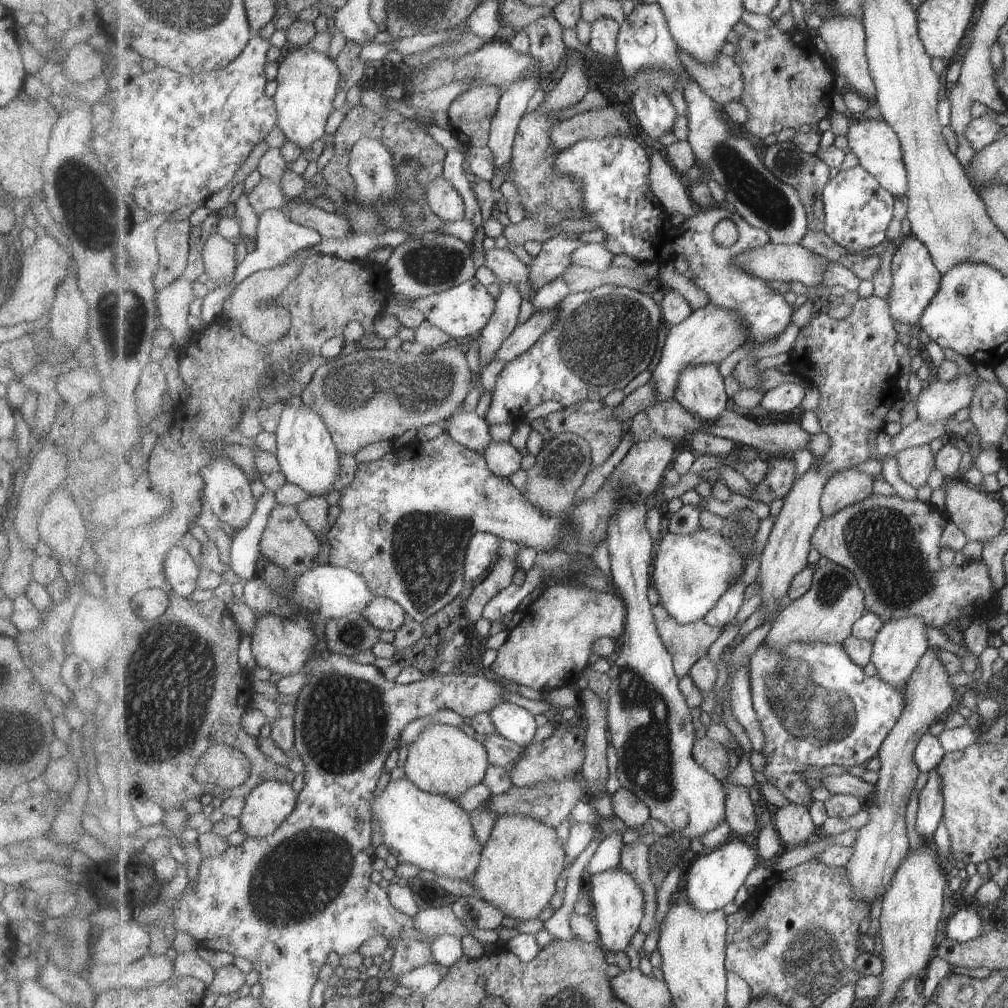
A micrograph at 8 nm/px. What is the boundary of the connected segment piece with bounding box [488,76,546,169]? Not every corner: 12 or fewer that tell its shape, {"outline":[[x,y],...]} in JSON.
{"outline":[[535,76],[502,94],[490,131],[498,169],[512,160],[531,96],[546,87]]}

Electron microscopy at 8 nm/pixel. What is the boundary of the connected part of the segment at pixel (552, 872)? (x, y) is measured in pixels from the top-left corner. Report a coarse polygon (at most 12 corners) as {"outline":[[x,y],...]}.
{"outline":[[499,817],[472,881],[517,922],[566,875],[556,828]]}

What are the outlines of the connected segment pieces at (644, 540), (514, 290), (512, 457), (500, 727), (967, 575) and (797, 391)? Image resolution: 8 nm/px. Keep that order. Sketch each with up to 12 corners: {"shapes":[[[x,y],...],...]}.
{"shapes":[[[650,504],[607,548],[628,610],[609,672],[622,787],[685,842],[726,822],[659,635]],[[499,283],[496,312],[482,331],[484,367],[519,325],[524,297]],[[508,441],[487,446],[489,469],[509,479],[522,468],[523,454]],[[502,701],[490,716],[500,736],[523,748],[537,724],[529,710]],[[871,495],[812,546],[856,574],[870,613],[959,632],[996,616],[985,560],[943,566],[949,520]],[[781,384],[767,391],[761,404],[789,416],[801,406],[806,384]]]}

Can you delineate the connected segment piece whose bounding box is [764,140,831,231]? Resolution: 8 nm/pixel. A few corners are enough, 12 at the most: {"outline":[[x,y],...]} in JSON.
{"outline":[[793,140],[767,147],[764,164],[795,188],[810,231],[824,231],[830,167]]}

